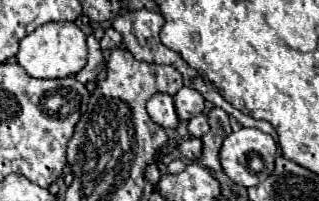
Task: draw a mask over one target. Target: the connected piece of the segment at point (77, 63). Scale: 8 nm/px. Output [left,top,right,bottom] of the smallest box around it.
[17,22,87,78]

